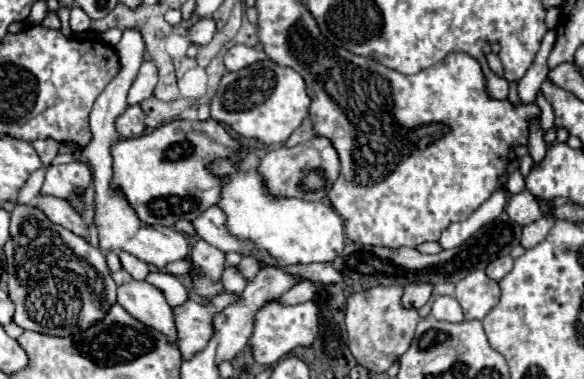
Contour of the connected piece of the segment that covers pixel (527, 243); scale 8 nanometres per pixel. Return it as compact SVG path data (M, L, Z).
M542 206L542 208L544 208L544 216L540 220L536 220L534 224L528 224L522 228L520 244L524 248L534 248L536 244L540 244L546 238L546 234L550 232L550 228L554 226L554 218L548 216L548 208L546 206Z

